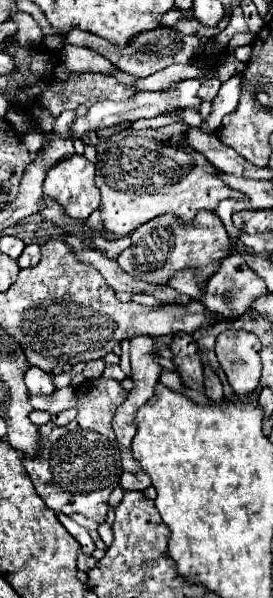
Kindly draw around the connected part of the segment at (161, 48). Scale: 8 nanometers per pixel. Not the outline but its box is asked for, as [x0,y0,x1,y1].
[62,27,200,77]

